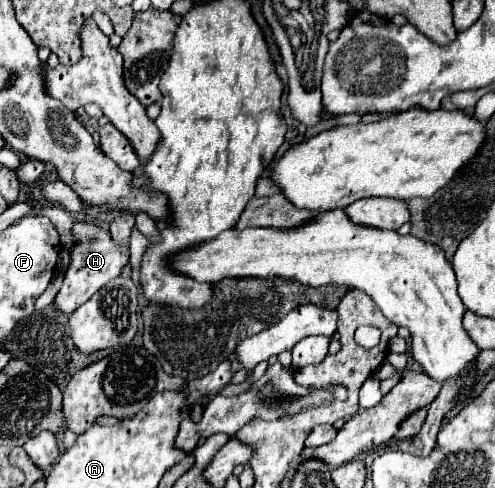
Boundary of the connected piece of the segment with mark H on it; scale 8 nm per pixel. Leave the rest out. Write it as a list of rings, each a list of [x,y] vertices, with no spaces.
[[[78,222],[74,226],[74,238],[76,238],[76,244],[72,250],[72,260],[66,270],[64,284],[54,300],[54,308],[62,314],[72,314],[78,306],[82,306],[88,298],[92,298],[92,294],[96,290],[100,290],[106,282],[120,276],[122,268],[126,266],[126,262],[130,258],[128,248],[116,246],[116,242],[112,242],[112,236],[106,230],[102,230],[90,222]]]

